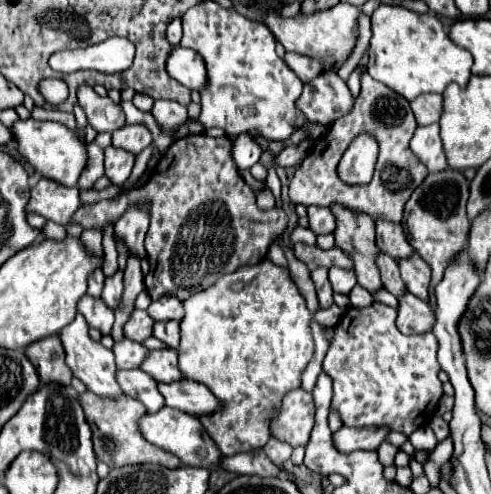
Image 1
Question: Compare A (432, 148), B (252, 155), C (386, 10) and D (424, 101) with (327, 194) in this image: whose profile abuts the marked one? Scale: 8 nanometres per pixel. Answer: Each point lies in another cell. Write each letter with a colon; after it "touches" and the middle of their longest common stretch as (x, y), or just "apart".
A: touches (414, 152)
B: apart
C: touches (388, 86)
D: touches (412, 113)

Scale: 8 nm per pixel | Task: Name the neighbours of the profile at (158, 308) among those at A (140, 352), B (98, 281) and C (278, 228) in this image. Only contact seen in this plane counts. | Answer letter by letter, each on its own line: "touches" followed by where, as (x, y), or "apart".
A: apart
B: apart
C: touches (168, 295)

